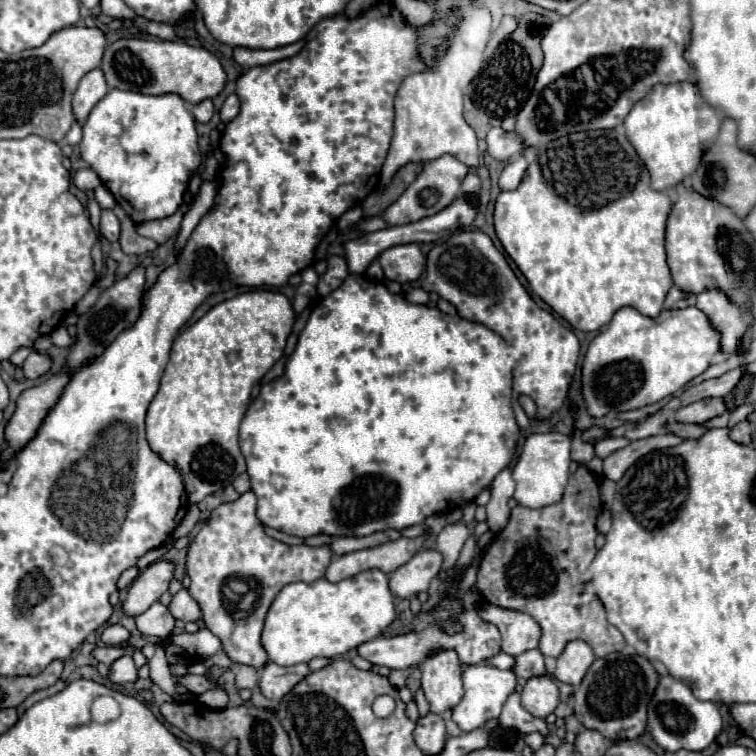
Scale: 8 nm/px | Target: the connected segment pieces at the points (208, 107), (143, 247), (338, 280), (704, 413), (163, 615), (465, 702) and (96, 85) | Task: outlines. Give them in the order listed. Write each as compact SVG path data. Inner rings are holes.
M205 99L205 101L201 101L201 103L197 103L193 107L193 117L195 117L198 123L207 123L211 119L211 115L213 115L213 103L211 103L211 99Z
M115 205L113 207L113 213L119 217L121 221L121 237L119 237L119 245L125 253L129 255L145 255L145 253L151 253L159 247L159 243L151 241L151 239L145 239L141 235L135 233L135 225L131 221L131 217L123 211L121 205Z
M331 257L327 261L327 271L325 271L325 275L321 275L319 285L317 285L319 297L327 297L333 289L337 289L345 281L347 275L349 275L349 269L347 269L345 259L343 257Z
M711 397L711 399L703 399L697 403L691 403L687 407L681 407L675 413L675 421L677 423L705 423L717 415L725 413L725 403L719 397Z
M153 603L145 613L141 613L139 617L135 617L137 621L137 629L147 635L147 637L155 637L155 639L165 639L167 635L173 633L175 629L175 619L169 613L169 609L163 603Z
M487 663L469 665L463 673L465 695L463 695L461 703L453 707L453 721L461 727L461 731L473 731L473 729L481 727L485 721L501 715L503 703L515 691L515 687L517 687L517 677L513 671L503 671L503 669L491 667Z
M101 67L91 69L89 73L85 73L85 77L81 77L75 97L73 97L73 113L77 117L77 121L83 125L89 111L95 107L95 103L99 99L105 97L105 93L109 91L105 75L101 73Z

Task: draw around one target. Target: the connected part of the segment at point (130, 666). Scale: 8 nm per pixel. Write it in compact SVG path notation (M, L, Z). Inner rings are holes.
M123 655L119 657L111 669L109 669L109 679L115 685L125 685L125 683L135 683L137 681L137 667L131 659L131 655Z

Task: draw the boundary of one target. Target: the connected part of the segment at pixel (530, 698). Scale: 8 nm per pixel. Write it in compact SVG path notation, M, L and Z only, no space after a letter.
M533 677L521 693L521 705L533 717L547 717L559 705L559 689L551 677Z

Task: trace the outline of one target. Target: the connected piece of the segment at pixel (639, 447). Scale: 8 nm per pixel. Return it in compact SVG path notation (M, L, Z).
M661 433L655 437L645 437L639 441L631 441L627 447L613 451L609 457L603 459L603 475L611 481L619 481L623 473L645 453L651 453L653 449L667 449L679 445L683 439L679 439L673 433Z

